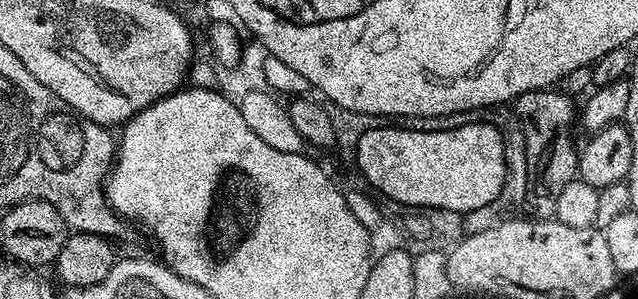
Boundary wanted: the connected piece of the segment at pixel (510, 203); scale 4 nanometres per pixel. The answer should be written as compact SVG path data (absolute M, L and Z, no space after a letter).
M329 101L323 103L323 108L330 116L330 124L334 124L335 149L338 151L338 158L341 163L345 158L348 158L348 150L356 152L356 145L361 136L374 128L396 127L399 130L422 130L426 126L430 131L453 131L454 128L462 128L474 123L486 123L488 126L495 127L503 136L503 160L506 163L502 192L494 200L480 208L472 209L466 214L463 217L463 231L467 235L477 234L478 232L489 231L490 228L497 227L498 224L515 222L523 217L522 208L525 209L528 196L525 137L522 136L519 124L505 105L483 106L482 108L467 109L466 112L446 113L442 116L430 117L427 120L418 116L386 116L385 114L359 114L358 112L344 114L344 108Z

